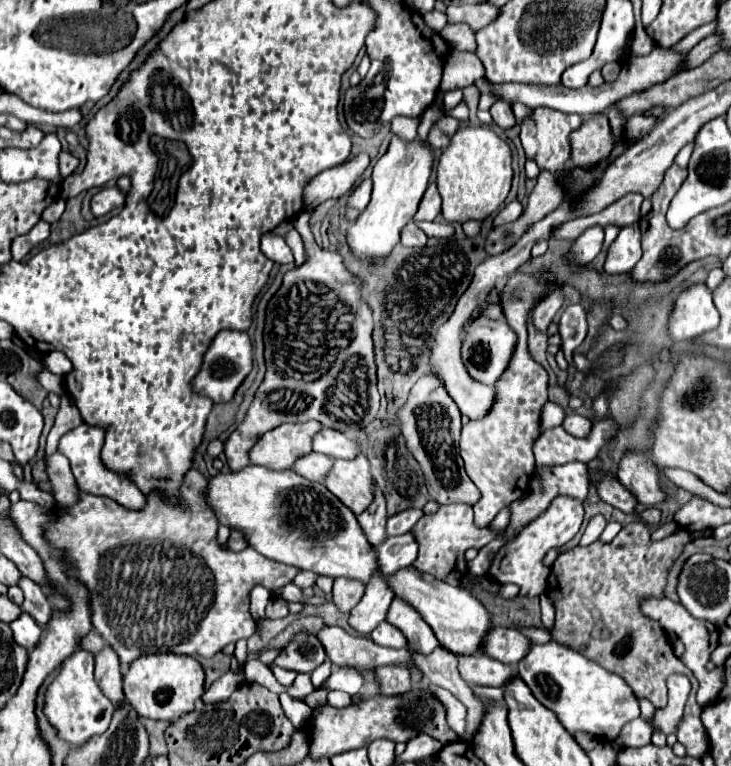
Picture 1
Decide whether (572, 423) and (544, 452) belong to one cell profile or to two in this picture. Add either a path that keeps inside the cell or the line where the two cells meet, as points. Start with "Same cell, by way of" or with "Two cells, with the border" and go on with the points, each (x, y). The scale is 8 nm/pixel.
Two cells, with the border (561, 426), (569, 434), (571, 434), (571, 436), (575, 436), (575, 438), (586, 438), (591, 433), (594, 424)

